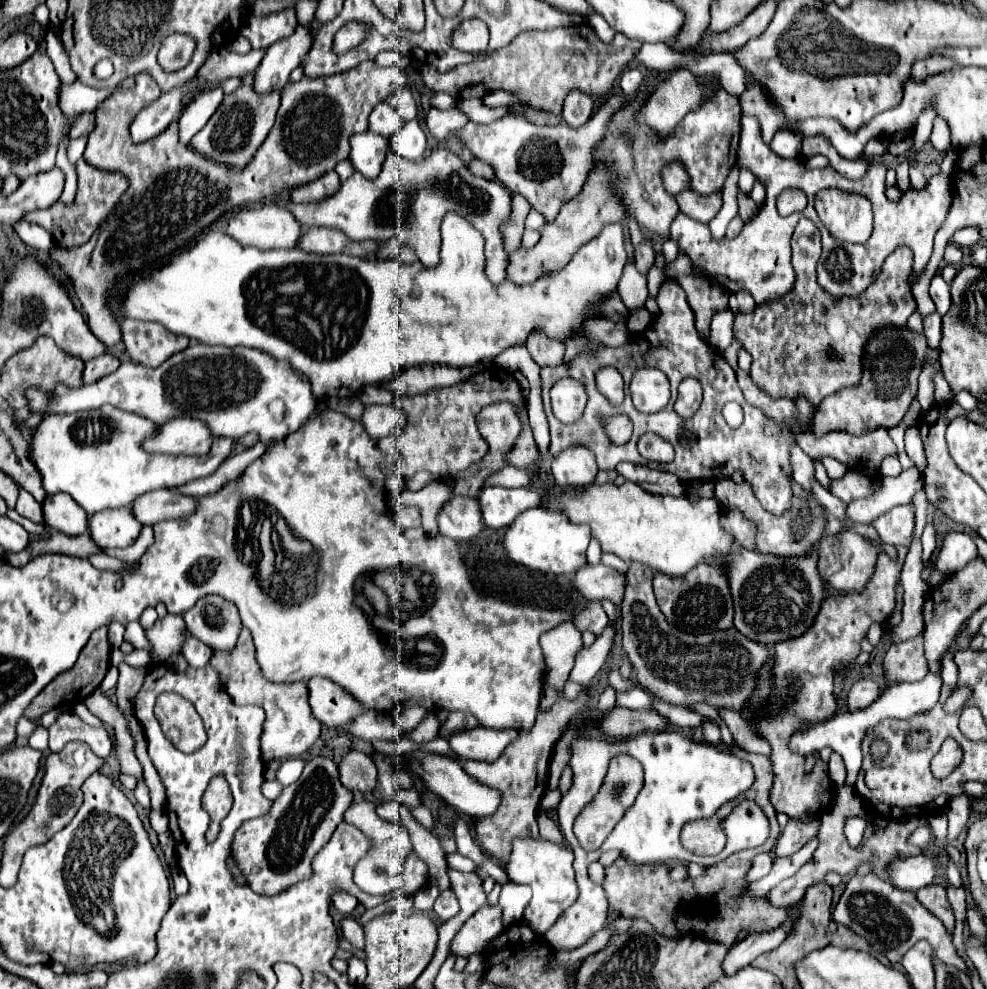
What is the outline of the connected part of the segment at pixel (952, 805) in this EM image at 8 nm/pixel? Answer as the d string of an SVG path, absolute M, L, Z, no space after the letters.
M959 796L950 800L944 809L948 819L948 836L947 840L955 840L959 836L959 832L963 830L963 826L969 820L969 798L967 796Z

